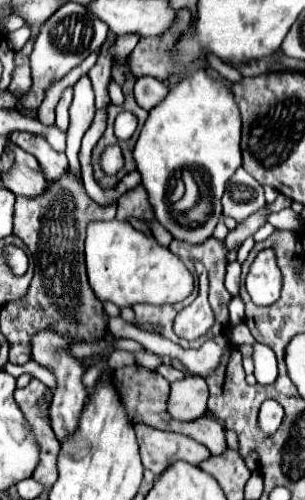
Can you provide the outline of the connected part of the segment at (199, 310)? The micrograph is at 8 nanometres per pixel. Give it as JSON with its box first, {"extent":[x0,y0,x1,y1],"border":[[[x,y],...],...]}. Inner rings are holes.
{"extent":[175,263,214,339],"border":[[[195,263],[195,271],[199,275],[199,295],[197,299],[183,307],[175,317],[175,333],[185,339],[195,339],[206,334],[214,324],[214,313],[207,301],[207,271],[201,263]]]}

